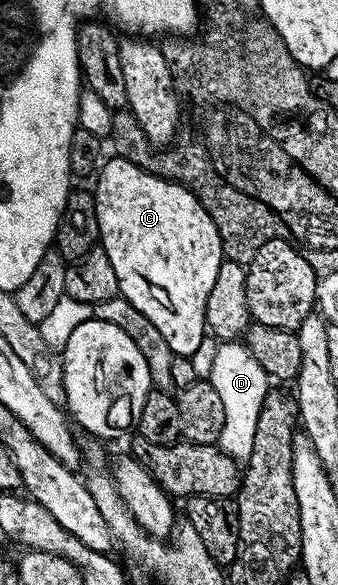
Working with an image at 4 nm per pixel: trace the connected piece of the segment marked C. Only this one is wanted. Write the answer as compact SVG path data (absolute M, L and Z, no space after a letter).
M112 157L106 163L99 168L94 186L100 230L99 246L106 249L106 257L110 257L110 265L114 265L120 295L128 299L130 305L138 309L138 313L146 313L146 317L150 317L158 333L166 337L166 345L170 345L173 355L195 356L195 351L203 345L206 336L206 297L225 260L218 229L210 213L202 209L198 197L194 197L194 193L182 185L146 173L138 165L119 157Z

